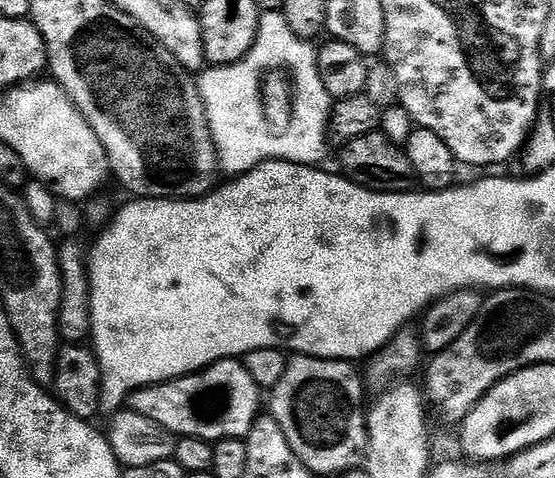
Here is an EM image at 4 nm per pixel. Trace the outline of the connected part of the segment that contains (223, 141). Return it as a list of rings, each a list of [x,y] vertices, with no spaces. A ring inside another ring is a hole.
[[[293,42],[297,44],[253,44],[251,50],[242,60],[233,64],[216,65],[213,72],[223,87],[213,88],[207,92],[206,112],[208,114],[209,129],[215,142],[218,165],[220,169],[236,178],[257,167],[265,160],[289,160],[293,163],[311,166],[319,161],[326,148],[329,148],[328,128],[332,113],[333,99],[327,94],[323,86],[321,71],[318,68],[318,49],[311,42]],[[276,68],[285,68],[291,76],[291,96],[289,98],[289,118],[271,122],[263,104],[261,86],[265,72],[273,72]]]

